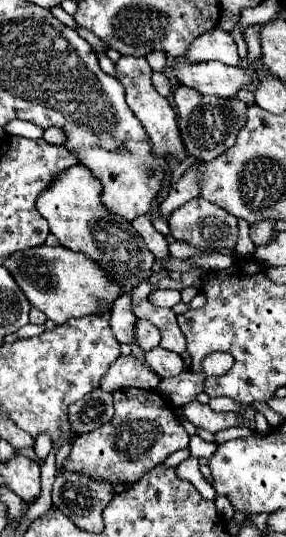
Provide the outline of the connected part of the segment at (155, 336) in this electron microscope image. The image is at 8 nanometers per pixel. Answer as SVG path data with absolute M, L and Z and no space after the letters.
M137 319L135 323L135 333L137 333L137 343L141 345L141 349L153 349L155 345L159 345L161 341L161 333L159 329L147 321L147 319Z

